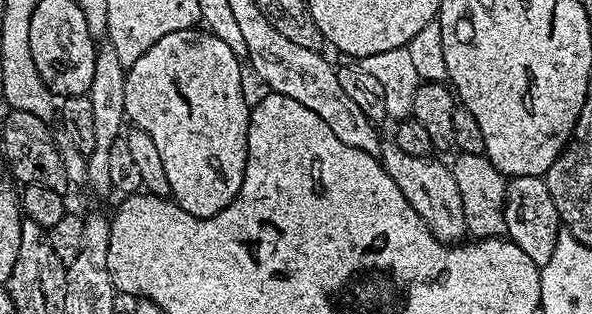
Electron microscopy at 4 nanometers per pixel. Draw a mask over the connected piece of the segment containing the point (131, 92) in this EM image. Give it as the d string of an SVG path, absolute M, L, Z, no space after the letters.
M195 27L165 35L126 70L124 107L129 124L152 135L168 175L170 197L193 217L214 217L224 211L244 183L251 106L242 94L242 65L228 43Z

